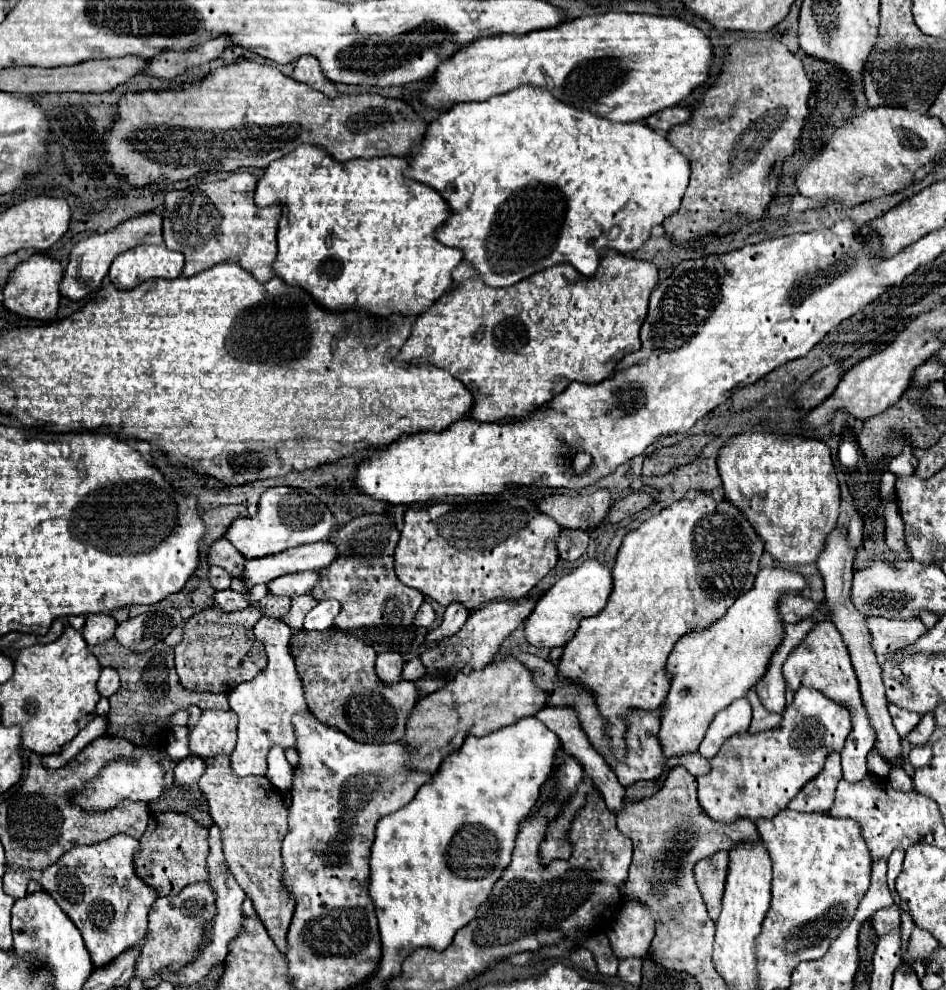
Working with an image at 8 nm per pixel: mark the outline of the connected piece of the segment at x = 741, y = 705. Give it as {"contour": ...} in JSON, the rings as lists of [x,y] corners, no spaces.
{"contour":[[[743,697],[743,699],[735,699],[729,707],[725,707],[723,711],[719,711],[701,745],[699,745],[699,753],[703,753],[705,757],[715,757],[717,751],[721,749],[721,745],[731,737],[731,735],[737,735],[737,733],[745,733],[749,729],[749,723],[751,723],[751,705],[749,701]]]}

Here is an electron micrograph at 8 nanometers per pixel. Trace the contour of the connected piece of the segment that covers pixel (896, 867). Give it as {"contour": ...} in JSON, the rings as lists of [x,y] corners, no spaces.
{"contour":[[[891,855],[887,859],[887,867],[889,867],[889,871],[887,871],[887,885],[889,885],[889,891],[893,895],[895,895],[895,879],[901,873],[901,865],[903,865],[903,857],[899,857],[899,855]]]}

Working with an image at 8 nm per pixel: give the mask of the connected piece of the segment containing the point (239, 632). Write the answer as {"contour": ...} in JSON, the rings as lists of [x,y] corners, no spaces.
{"contour":[[[209,607],[209,609],[199,611],[191,619],[187,619],[183,625],[183,639],[175,647],[175,667],[177,667],[181,685],[189,691],[215,691],[215,693],[227,691],[229,693],[239,683],[257,677],[267,667],[267,655],[265,655],[263,643],[259,639],[251,641],[247,637],[247,633],[249,633],[249,629],[253,629],[259,623],[261,617],[263,617],[263,613],[255,607],[247,607],[247,609],[235,611],[235,613],[223,613],[219,607]]]}

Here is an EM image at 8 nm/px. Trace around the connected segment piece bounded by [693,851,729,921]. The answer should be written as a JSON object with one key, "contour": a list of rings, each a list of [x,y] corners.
{"contour":[[[717,851],[715,855],[701,859],[693,869],[697,887],[705,899],[709,917],[713,921],[717,921],[719,911],[721,911],[721,897],[723,897],[723,887],[727,879],[727,865],[729,865],[729,851]]]}

